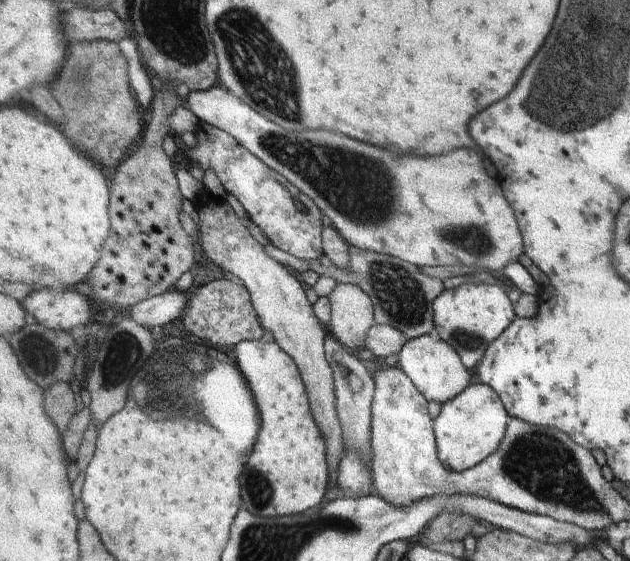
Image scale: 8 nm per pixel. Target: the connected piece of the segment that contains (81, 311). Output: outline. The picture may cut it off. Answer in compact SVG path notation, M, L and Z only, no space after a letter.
M63 288L35 290L21 303L39 324L52 330L71 331L79 325L87 325L91 319L88 299Z

